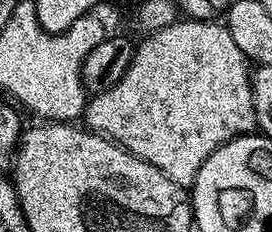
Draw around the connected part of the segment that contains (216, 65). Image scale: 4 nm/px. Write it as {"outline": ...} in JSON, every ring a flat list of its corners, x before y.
{"outline":[[176,19,173,24,148,32,144,37,147,38,135,45,135,53,127,65,123,78,113,88,106,89,104,93,94,94,88,100,85,110,85,125,86,128,92,129,95,133,110,137,122,149,128,149,133,155,145,159,145,163,149,163,153,167,157,167,157,171,169,175,169,179,173,179,173,183,190,187,195,184,195,176,197,171,201,171,205,159,209,159,209,155,213,155,213,151,217,151,217,147,221,147,225,142,244,133,256,132,255,104,251,90,253,69,246,55,241,51,241,47,237,47,237,43,233,43,233,35,229,35,226,24,215,19]]}

